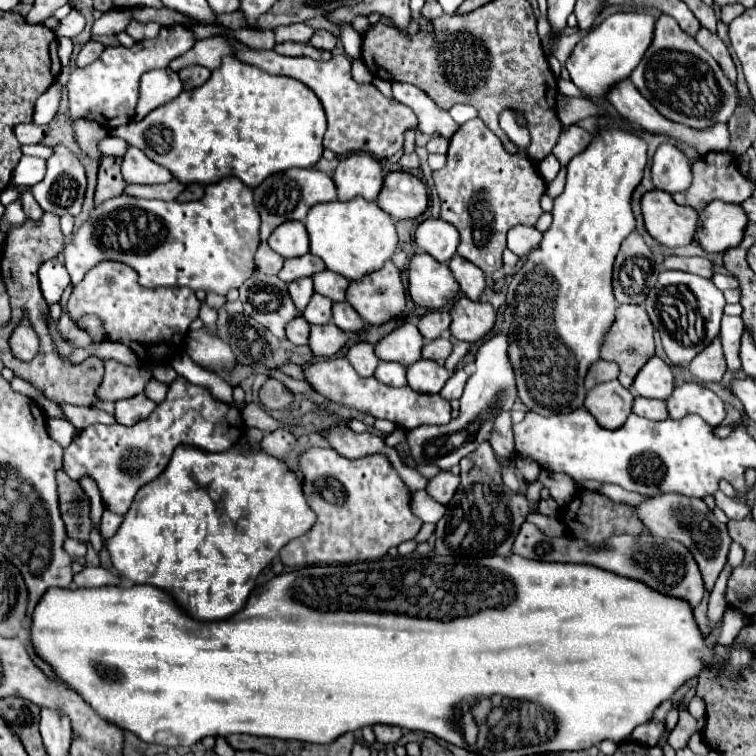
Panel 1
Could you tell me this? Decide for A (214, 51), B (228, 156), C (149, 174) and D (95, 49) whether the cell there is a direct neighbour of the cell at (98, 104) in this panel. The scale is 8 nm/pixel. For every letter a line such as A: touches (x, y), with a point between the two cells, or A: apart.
A: touches (182, 53)
B: touches (122, 125)
C: apart
D: touches (92, 61)

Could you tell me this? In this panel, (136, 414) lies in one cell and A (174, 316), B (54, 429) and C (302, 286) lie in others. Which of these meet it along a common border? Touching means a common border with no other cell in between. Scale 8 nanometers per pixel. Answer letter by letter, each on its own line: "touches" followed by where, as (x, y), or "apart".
A: apart
B: apart
C: apart

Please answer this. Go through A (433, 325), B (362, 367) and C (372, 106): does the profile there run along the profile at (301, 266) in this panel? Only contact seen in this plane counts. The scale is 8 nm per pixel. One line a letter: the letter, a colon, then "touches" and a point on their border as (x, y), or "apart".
A: apart
B: apart
C: apart

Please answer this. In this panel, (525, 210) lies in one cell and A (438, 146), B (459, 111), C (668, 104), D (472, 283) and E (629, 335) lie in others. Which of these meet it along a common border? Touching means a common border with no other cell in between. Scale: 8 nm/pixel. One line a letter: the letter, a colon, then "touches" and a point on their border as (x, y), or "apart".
A: touches (448, 146)
B: touches (469, 120)
C: apart
D: touches (472, 263)
E: apart

